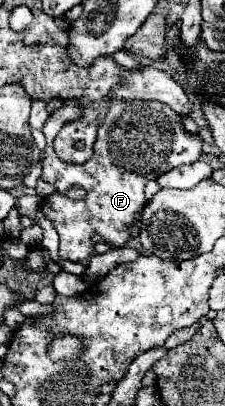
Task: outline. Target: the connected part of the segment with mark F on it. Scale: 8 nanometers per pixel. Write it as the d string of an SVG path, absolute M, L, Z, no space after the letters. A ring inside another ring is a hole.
M65 101L65 105L47 119L43 133L47 139L45 159L43 159L43 179L53 183L57 193L43 199L43 215L53 223L59 233L59 257L75 263L87 263L93 255L93 235L101 235L113 247L123 247L131 241L131 227L137 223L147 199L145 199L145 183L149 179L157 179L155 171L133 171L133 169L163 169L169 171L173 167L181 167L187 163L195 163L201 159L203 141L199 135L189 133L181 117L171 111L165 103L159 101L115 101L107 113L107 119L97 131L95 153L83 165L63 163L53 149L53 139L59 129L71 121L71 107L77 107L73 101ZM71 185L81 185L87 189L87 197L73 201L65 195Z

